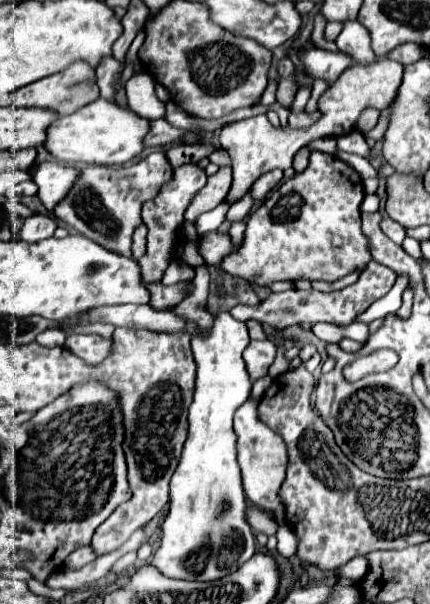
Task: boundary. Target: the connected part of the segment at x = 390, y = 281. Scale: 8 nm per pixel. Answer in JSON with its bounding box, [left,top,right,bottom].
[230,260,396,330]

